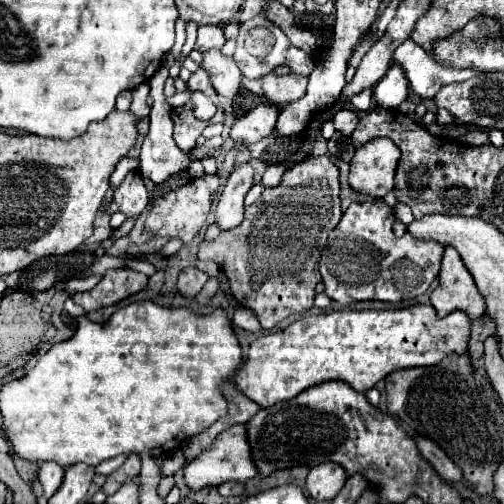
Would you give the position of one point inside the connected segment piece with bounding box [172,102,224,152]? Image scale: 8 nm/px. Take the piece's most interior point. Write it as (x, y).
(187, 128)

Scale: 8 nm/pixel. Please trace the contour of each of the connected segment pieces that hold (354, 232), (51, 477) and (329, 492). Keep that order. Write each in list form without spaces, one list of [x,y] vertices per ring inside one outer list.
[[[382,198],[348,206],[338,226],[328,234],[322,260],[318,262],[324,294],[328,298],[340,306],[348,306],[356,300],[400,302],[416,298],[428,290],[440,272],[444,246],[438,242],[414,240],[410,234],[396,238],[392,222],[392,208]]]
[[[44,462],[40,464],[40,472],[38,472],[38,480],[44,488],[44,496],[50,498],[62,484],[62,476],[64,476],[64,468],[58,466],[56,462]]]
[[[324,462],[310,468],[306,488],[314,500],[330,500],[346,482],[346,470],[336,462]]]

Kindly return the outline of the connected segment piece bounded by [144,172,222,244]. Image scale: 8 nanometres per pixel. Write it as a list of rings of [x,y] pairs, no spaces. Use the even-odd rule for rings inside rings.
[[[220,172],[204,174],[200,178],[190,180],[188,184],[180,186],[178,190],[172,190],[164,196],[158,196],[148,210],[146,224],[144,224],[146,232],[150,232],[152,236],[162,236],[162,238],[180,238],[184,244],[188,244],[204,226],[208,212],[212,208],[212,198],[220,188],[220,180],[222,180]]]

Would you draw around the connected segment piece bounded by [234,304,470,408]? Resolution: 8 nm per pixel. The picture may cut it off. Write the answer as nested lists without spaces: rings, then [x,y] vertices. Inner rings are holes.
[[[416,304],[400,310],[340,310],[328,314],[306,316],[296,320],[294,324],[278,330],[274,334],[258,336],[248,350],[246,364],[234,376],[242,394],[250,400],[268,408],[276,402],[290,400],[302,390],[316,386],[328,380],[344,380],[356,392],[366,392],[386,374],[402,368],[418,368],[418,366],[436,366],[444,358],[466,354],[470,340],[470,318],[460,310],[450,312],[446,318],[438,318],[432,304]]]

